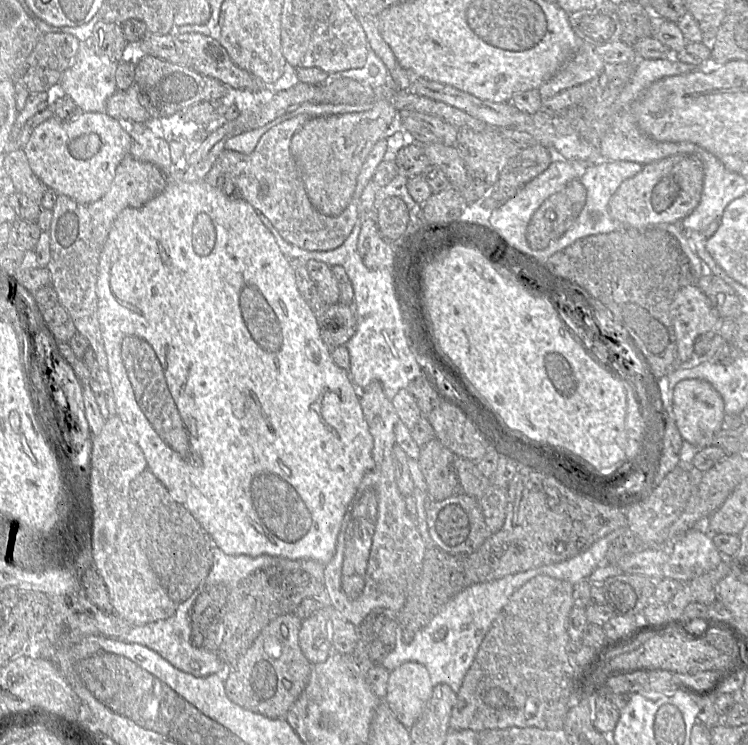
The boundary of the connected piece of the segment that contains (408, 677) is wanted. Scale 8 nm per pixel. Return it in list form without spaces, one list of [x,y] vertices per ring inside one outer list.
[[[405,662],[390,672],[384,700],[397,720],[410,729],[422,714],[433,688],[424,665]]]

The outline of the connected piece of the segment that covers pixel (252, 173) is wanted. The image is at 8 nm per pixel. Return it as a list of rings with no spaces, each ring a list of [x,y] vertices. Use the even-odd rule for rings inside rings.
[[[300,114],[275,125],[259,139],[250,154],[224,149],[219,155],[225,178],[231,179],[241,190],[242,197],[258,213],[266,216],[280,235],[289,243],[307,251],[329,251],[341,246],[360,219],[358,205],[361,194],[372,180],[377,166],[383,161],[387,149],[385,138],[373,146],[357,177],[355,191],[345,210],[337,216],[321,214],[311,203],[290,151],[293,134],[312,117]]]

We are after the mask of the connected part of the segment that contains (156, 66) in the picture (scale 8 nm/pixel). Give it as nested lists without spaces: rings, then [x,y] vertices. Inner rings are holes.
[[[150,54],[143,56],[135,65],[134,83],[140,90],[140,102],[152,118],[168,117],[196,103],[221,99],[230,88],[190,66],[172,63]]]

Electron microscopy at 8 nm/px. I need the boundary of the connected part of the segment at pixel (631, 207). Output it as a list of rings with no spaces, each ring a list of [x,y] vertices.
[[[677,154],[643,166],[634,177],[621,183],[609,201],[609,213],[622,228],[653,228],[658,225],[680,224],[700,203],[704,184],[701,160],[692,154]]]

